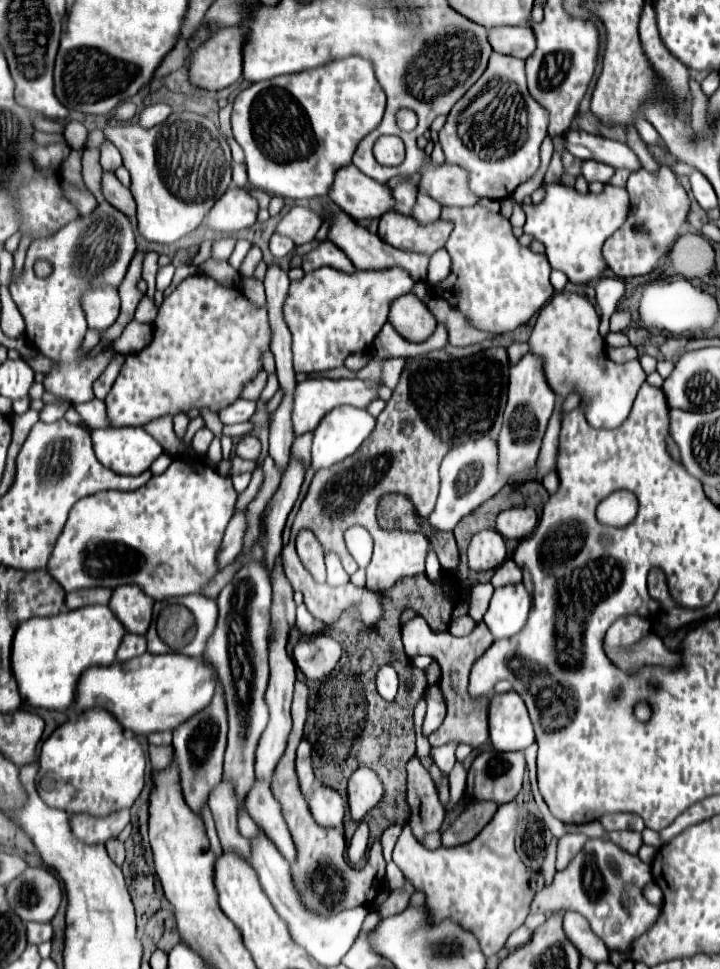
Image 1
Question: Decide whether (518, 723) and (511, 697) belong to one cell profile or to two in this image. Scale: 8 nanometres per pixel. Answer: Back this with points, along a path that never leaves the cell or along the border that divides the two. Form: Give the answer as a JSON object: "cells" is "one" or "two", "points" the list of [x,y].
{"cells":"one","points":[[511,713]]}

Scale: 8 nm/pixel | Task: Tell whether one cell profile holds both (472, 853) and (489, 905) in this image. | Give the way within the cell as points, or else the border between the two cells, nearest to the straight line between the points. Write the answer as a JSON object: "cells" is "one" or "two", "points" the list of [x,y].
{"cells":"one","points":[[489,879]]}

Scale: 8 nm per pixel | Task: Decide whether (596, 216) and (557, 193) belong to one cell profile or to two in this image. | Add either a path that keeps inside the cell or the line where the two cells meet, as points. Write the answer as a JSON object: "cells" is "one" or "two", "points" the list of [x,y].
{"cells":"one","points":[[580,205]]}

